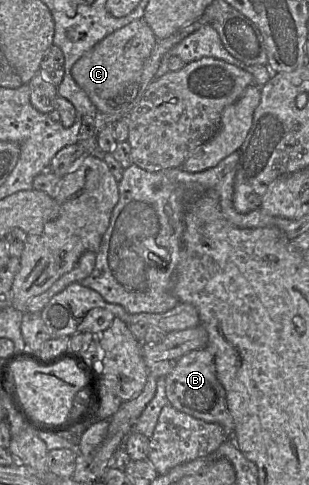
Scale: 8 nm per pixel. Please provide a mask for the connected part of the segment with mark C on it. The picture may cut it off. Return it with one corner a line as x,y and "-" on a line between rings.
143,18
114,31
80,57
72,67
72,76
98,111
112,111
107,103
126,84
136,81
157,38

